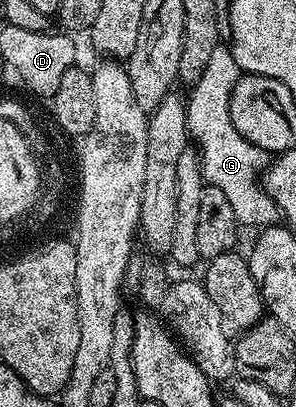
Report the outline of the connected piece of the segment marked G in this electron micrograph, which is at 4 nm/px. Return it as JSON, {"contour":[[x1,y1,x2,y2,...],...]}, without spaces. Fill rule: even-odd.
{"contour":[[220,45,213,49,209,65,205,65,205,73,201,73,201,81,197,81,190,88,191,95,186,96,187,123,195,123,195,115,199,115,199,127,195,127,195,131,203,131,203,135,199,135,197,139,207,139,207,169,203,172,204,180,225,194,241,227,255,226,255,229,262,229,272,226,277,219,272,208,261,209,257,202,260,195,259,178,270,166,271,155,259,146,245,141,245,137,241,137,232,123,227,99,233,93,233,85,239,80,240,74,235,52,230,46]]}

